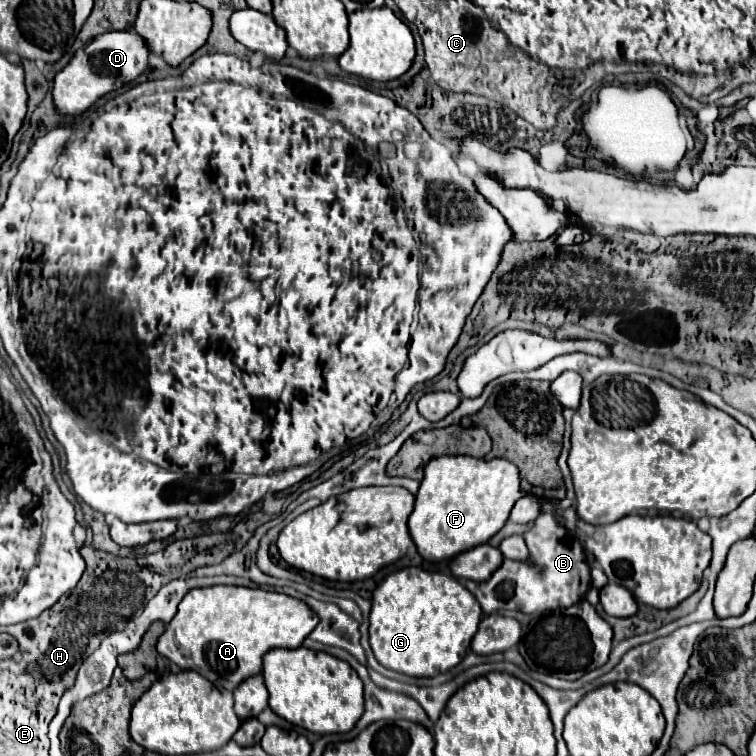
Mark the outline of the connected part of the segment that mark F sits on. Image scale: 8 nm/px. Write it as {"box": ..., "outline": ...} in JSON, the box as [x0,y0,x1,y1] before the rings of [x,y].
{"box":[408,456,522,562],"outline":[[[472,456],[432,458],[424,468],[424,480],[416,494],[414,512],[410,514],[410,520],[408,520],[410,538],[416,544],[418,554],[426,562],[452,560],[454,556],[458,556],[478,544],[488,542],[504,526],[514,502],[520,496],[522,496],[522,490],[520,490],[518,468],[504,458],[494,458],[494,460],[480,460],[480,458],[472,458]]]}

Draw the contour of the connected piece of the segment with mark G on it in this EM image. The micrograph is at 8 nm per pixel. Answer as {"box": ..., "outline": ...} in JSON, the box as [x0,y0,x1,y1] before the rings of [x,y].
{"box":[370,566,480,678],"outline":[[[408,566],[388,574],[374,590],[370,646],[382,666],[416,678],[432,678],[462,662],[480,618],[480,604],[458,578]]]}

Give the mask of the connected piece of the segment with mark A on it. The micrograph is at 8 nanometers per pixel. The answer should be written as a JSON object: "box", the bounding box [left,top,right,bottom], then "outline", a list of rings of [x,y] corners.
{"box":[158,586,316,690],"outline":[[[210,586],[190,590],[178,604],[178,612],[158,640],[158,652],[182,670],[194,670],[218,688],[234,690],[240,682],[262,672],[262,656],[272,648],[300,648],[304,638],[316,628],[316,612],[304,602],[278,592],[244,586]]]}

